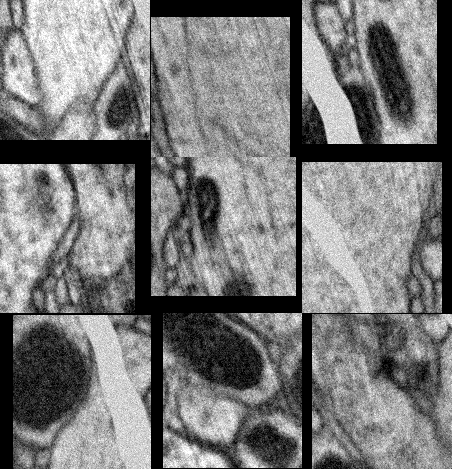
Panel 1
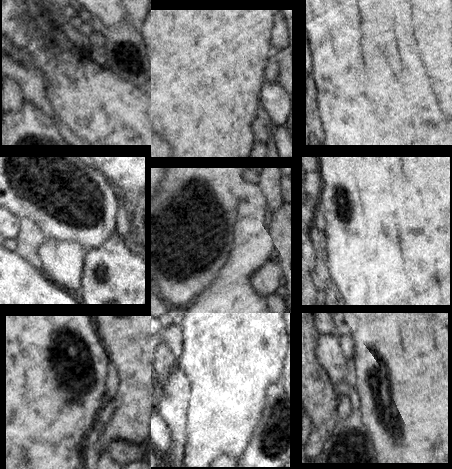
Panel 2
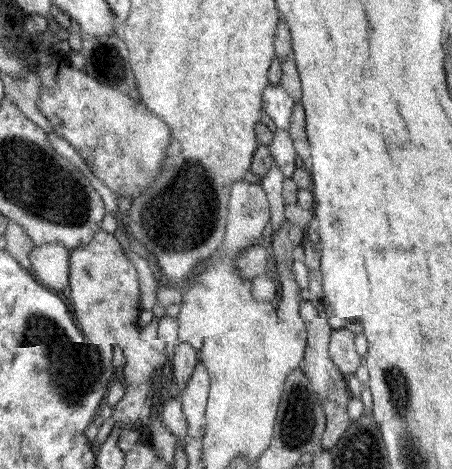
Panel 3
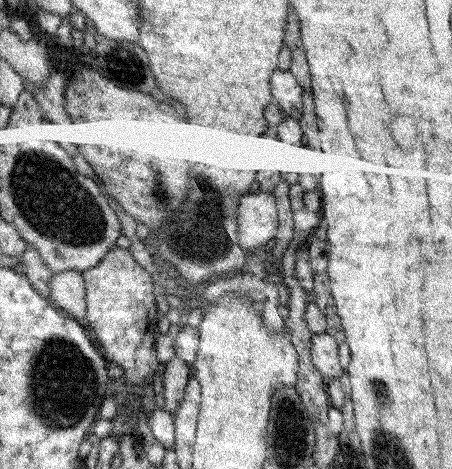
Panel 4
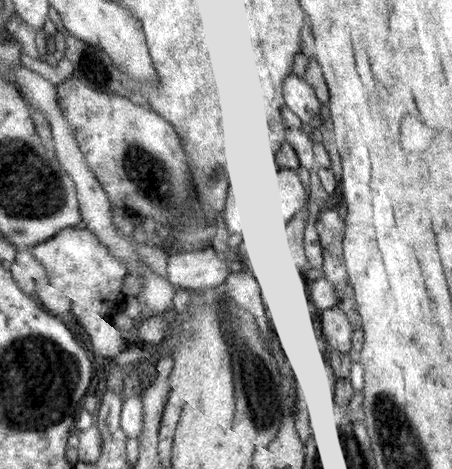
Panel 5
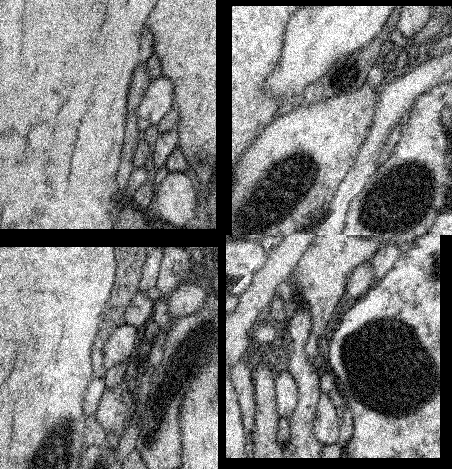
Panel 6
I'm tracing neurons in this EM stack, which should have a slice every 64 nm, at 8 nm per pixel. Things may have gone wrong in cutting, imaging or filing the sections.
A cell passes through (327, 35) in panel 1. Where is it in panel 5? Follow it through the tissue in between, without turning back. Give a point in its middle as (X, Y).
(338, 333)

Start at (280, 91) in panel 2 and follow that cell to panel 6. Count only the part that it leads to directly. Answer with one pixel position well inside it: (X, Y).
(159, 98)

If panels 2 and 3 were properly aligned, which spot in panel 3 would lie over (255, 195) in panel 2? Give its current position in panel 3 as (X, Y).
(258, 195)

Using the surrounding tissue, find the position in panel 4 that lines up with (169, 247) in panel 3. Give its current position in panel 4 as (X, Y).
(186, 262)

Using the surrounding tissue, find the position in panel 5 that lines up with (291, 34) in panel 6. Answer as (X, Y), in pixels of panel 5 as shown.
(141, 32)

